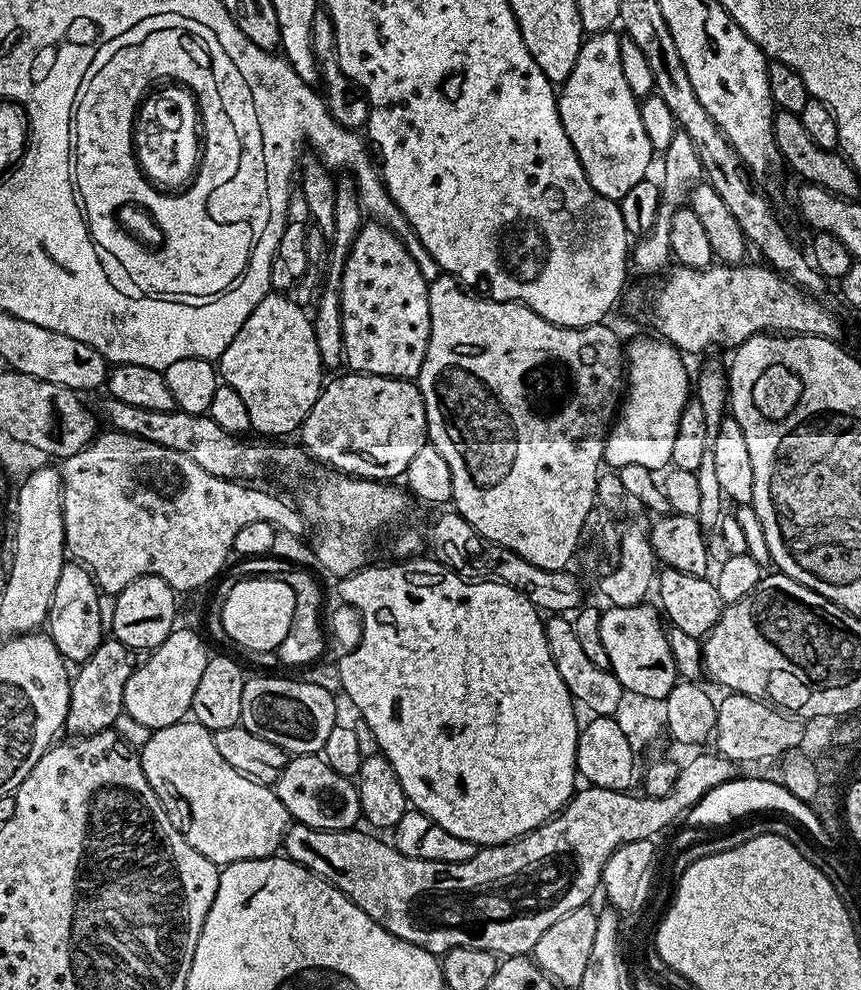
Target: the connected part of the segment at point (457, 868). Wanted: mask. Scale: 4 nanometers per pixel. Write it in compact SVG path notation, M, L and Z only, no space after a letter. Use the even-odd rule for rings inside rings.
M704 750L699 753L699 756L694 758L694 762L687 765L686 769L680 770L678 782L674 782L670 794L662 794L661 796L637 794L637 796L632 796L633 793L631 791L619 792L618 790L606 790L605 788L593 788L591 786L581 787L557 816L552 817L551 820L548 820L542 826L538 826L533 832L527 832L526 835L520 836L517 840L507 840L505 844L489 844L481 847L474 854L474 858L459 860L459 862L438 862L437 860L410 858L397 850L395 843L388 841L387 844L386 841L379 840L376 836L371 836L371 834L376 835L371 831L368 831L368 833L360 832L361 830L318 830L317 828L311 828L305 824L295 822L289 823L288 830L284 834L282 852L288 859L306 866L306 870L318 874L323 880L330 881L339 892L349 896L362 911L370 914L370 918L374 918L374 922L378 922L378 926L382 926L390 934L394 934L406 942L410 942L414 946L424 948L427 952L443 954L449 952L452 948L473 948L474 950L494 952L504 958L523 956L535 949L538 938L542 938L542 934L546 934L546 930L550 930L550 926L554 926L554 922L558 922L558 918L562 918L562 914L566 914L570 910L578 910L589 903L588 899L595 892L598 892L598 889L601 887L604 867L615 848L631 840L652 840L656 838L656 835L663 828L670 827L679 816L681 819L687 813L688 809L694 807L706 793L714 790L714 786L722 786L727 780L737 779L738 772L736 772L736 768L738 768L737 761L721 756L715 750L709 750L709 752Z

